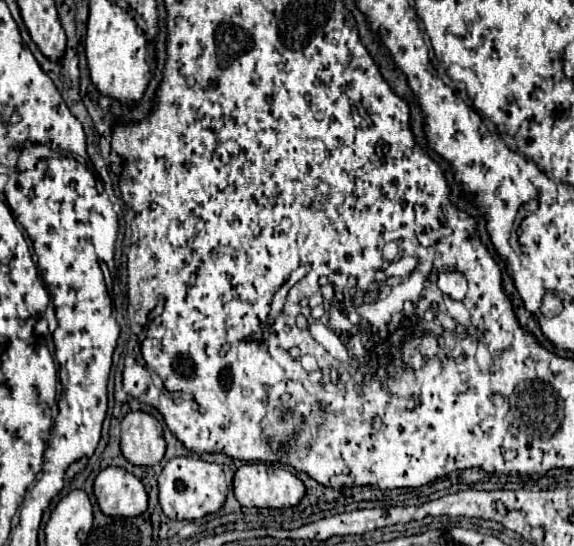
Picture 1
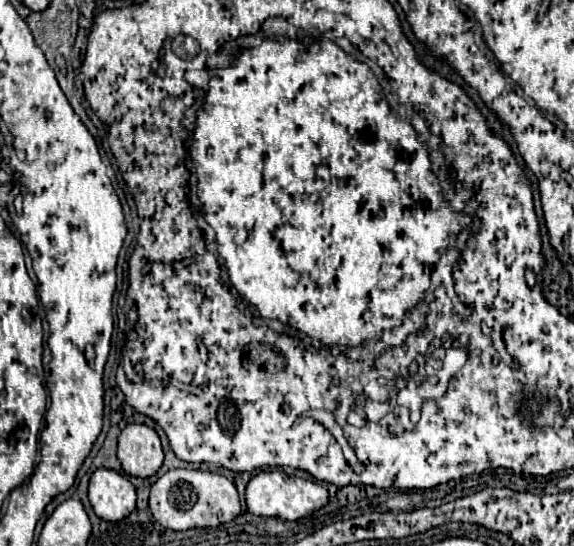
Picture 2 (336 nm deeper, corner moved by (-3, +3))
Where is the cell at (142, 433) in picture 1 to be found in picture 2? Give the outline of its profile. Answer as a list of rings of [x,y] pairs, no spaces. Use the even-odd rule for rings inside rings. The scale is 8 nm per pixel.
[[[130,424],[118,436],[118,460],[128,476],[150,478],[162,466],[164,452],[154,428]]]

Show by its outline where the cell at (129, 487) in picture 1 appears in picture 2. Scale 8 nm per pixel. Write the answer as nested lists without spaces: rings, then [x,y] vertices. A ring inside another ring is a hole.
[[[98,468],[90,476],[88,500],[98,518],[118,522],[136,508],[136,490],[126,476],[108,468]]]

